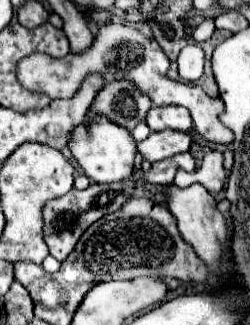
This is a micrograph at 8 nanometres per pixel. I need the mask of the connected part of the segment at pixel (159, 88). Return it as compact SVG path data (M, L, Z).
M107 22L107 24L99 26L99 32L97 32L93 44L81 54L69 52L63 58L51 58L49 54L37 52L37 54L25 56L17 64L17 80L21 82L23 88L27 88L31 92L47 94L53 100L55 98L73 98L77 94L77 90L81 88L81 82L93 72L101 72L105 76L105 84L113 82L113 80L131 80L145 96L151 98L151 102L155 106L169 106L169 104L185 106L191 112L195 130L203 138L207 138L211 142L219 142L219 144L233 142L231 130L219 120L219 114L225 110L223 100L207 98L207 94L199 86L189 86L185 82L169 80L167 70L169 70L169 58L157 46L155 40L149 40L143 32L139 32L131 26Z

